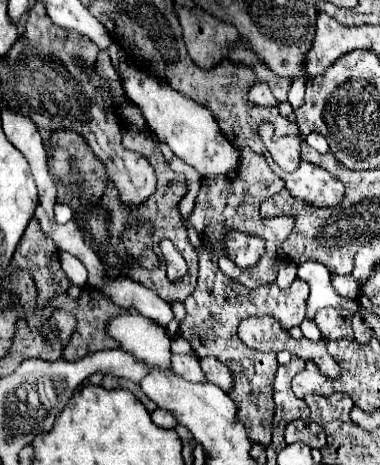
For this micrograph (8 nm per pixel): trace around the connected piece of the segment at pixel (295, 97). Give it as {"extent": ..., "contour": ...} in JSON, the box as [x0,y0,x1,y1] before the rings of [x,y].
{"extent":[288,78,305,122],"contour":[[[298,78],[293,80],[289,94],[288,94],[288,102],[292,106],[292,114],[288,116],[288,119],[291,122],[296,122],[296,116],[294,111],[299,108],[304,102],[305,95],[305,82],[302,78]]]}

